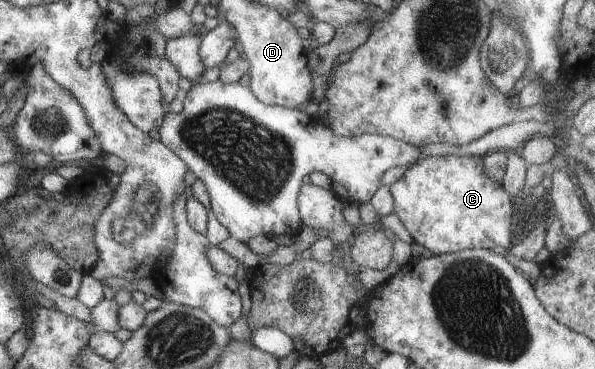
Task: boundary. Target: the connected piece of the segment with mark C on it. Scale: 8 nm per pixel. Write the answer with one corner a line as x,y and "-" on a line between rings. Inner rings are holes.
441,155
436,157
423,157
416,160
403,174
403,176
397,182
390,186
391,194
394,198
394,213
402,220
405,228
410,232
410,235
414,238
414,241
425,248
428,248
434,255
442,255
445,253
456,253
464,251
465,249
491,249
495,246
501,246
501,248
511,248
516,243
518,233
514,231
514,224
521,212
519,212
515,203
509,193
503,188
502,182
490,179
485,172
484,158
482,156
473,155

